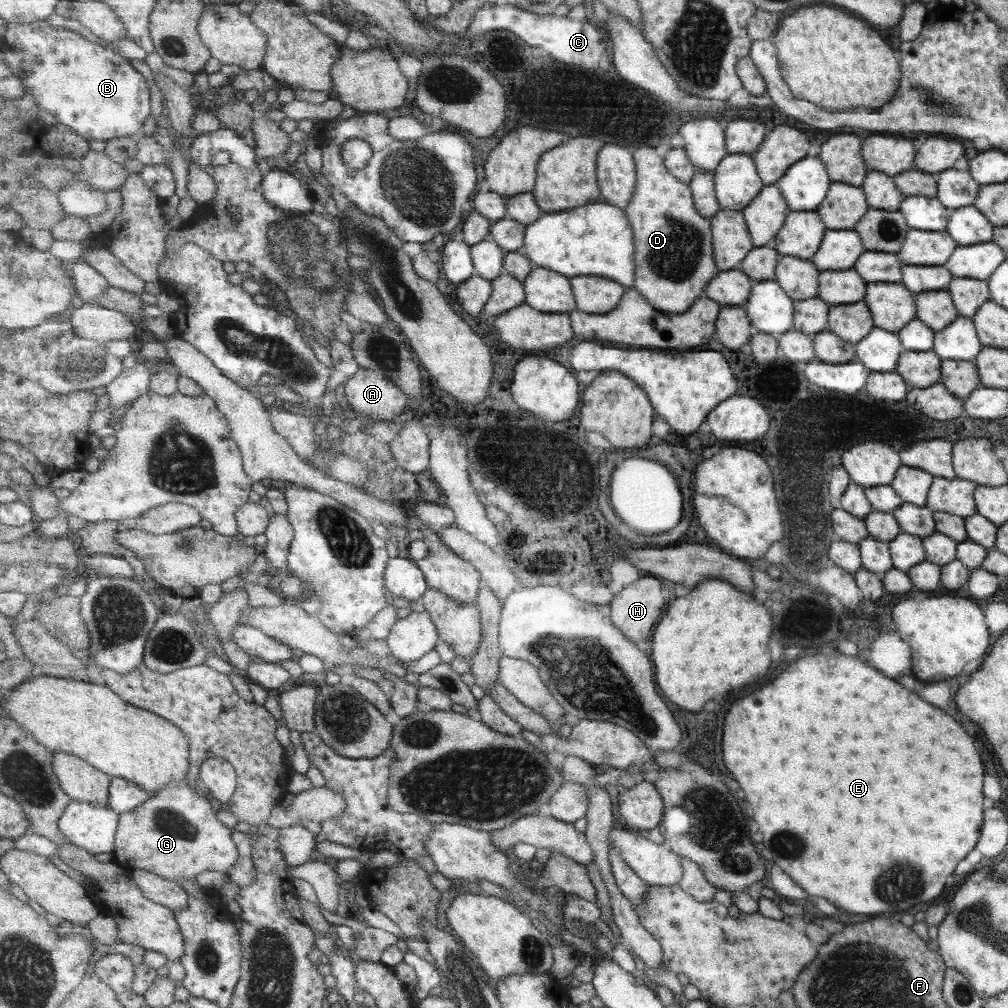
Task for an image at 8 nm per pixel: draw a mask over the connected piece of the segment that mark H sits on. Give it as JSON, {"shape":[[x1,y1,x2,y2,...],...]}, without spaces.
{"shape":[[641,578,611,602,613,622,627,634,627,638,639,644,649,638,653,626,663,616,665,606,667,596,663,582,657,578]]}

